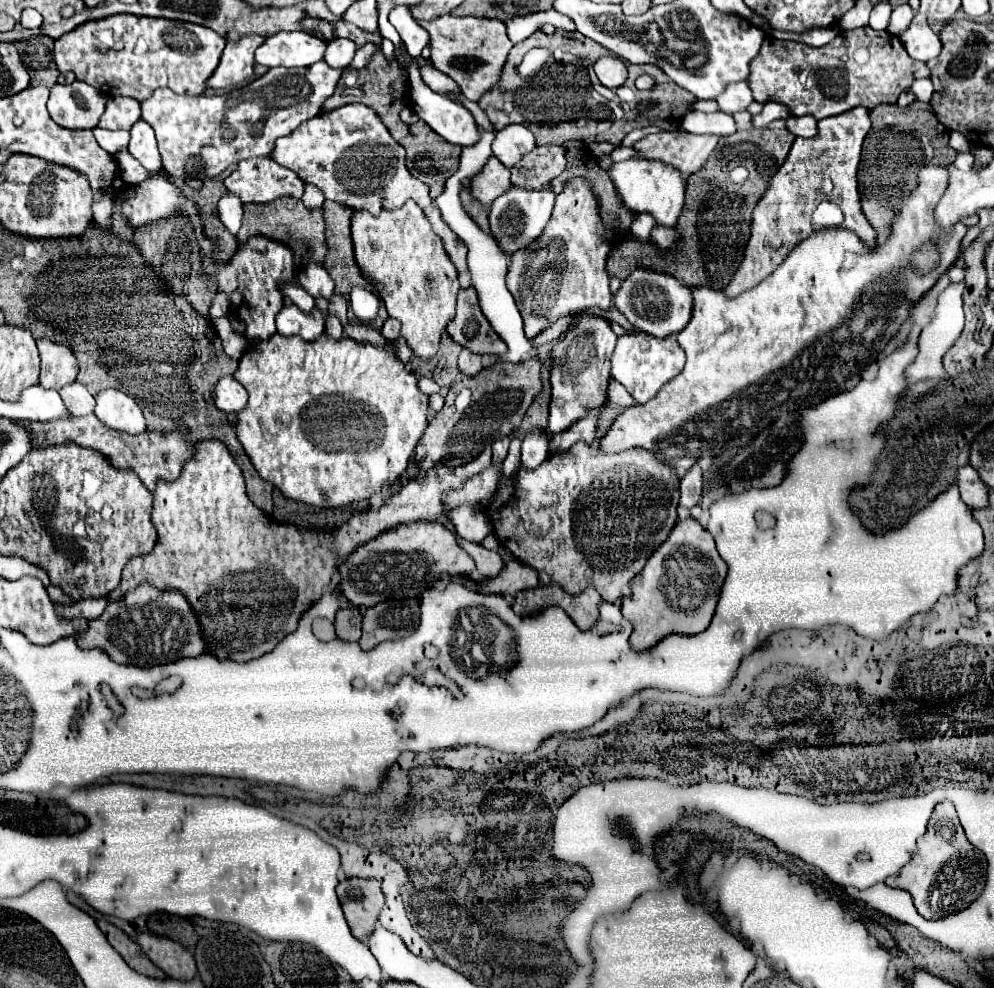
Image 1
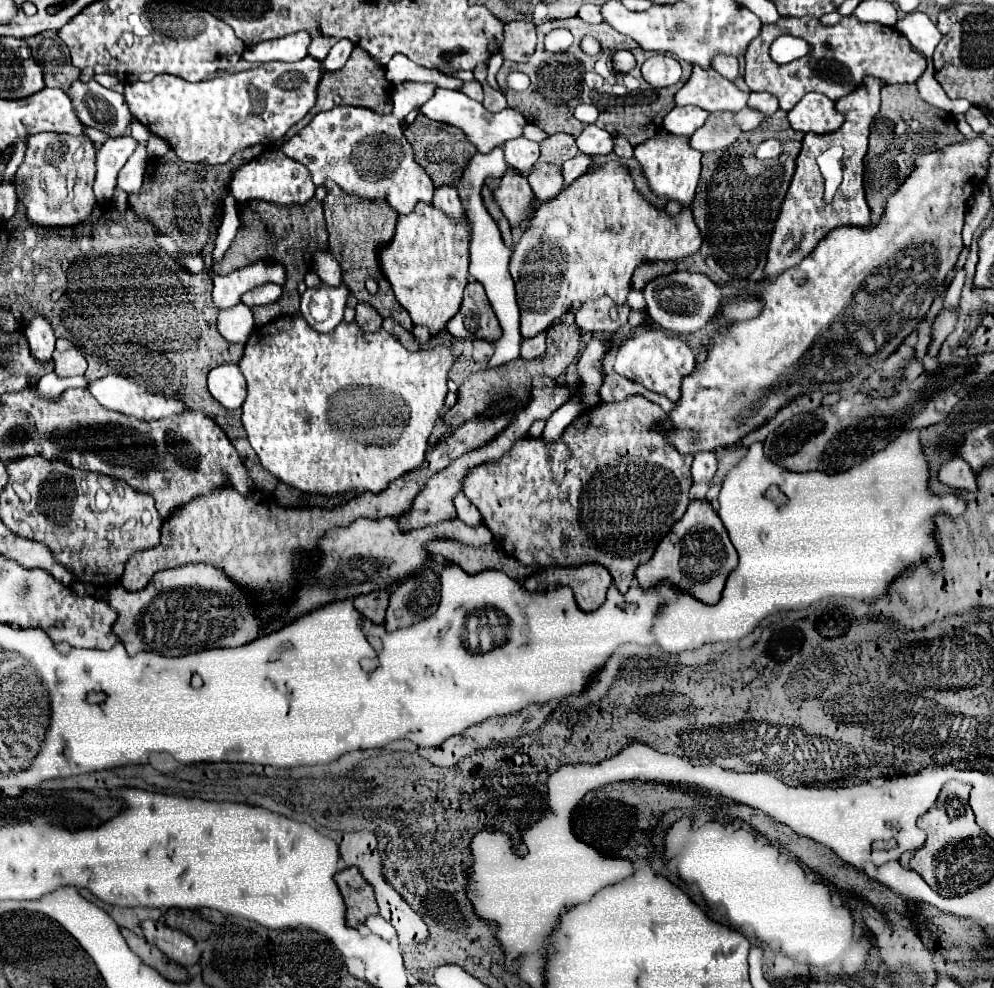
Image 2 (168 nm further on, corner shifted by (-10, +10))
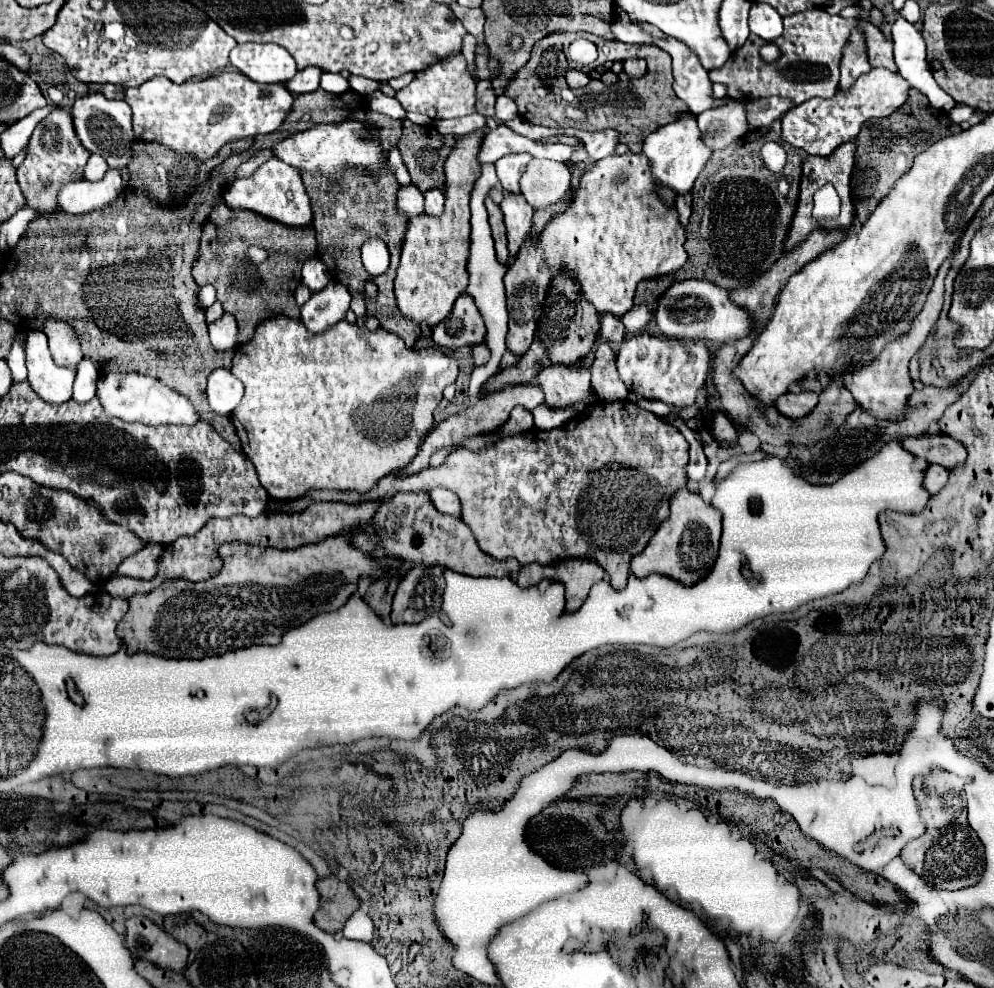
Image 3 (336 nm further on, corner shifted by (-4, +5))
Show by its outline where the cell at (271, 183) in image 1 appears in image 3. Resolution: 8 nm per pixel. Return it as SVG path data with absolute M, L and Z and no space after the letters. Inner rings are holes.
M271 157L267 163L263 163L253 175L231 181L225 189L223 199L229 209L249 209L289 227L305 227L313 221L311 201L305 193L301 173L277 157Z

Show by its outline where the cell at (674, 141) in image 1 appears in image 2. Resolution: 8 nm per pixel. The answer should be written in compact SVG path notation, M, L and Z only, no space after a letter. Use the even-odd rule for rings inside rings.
M743 108L741 112L735 114L735 120L739 122L741 130L755 130L755 128L765 120L765 116L763 116L763 112L759 112L759 110Z

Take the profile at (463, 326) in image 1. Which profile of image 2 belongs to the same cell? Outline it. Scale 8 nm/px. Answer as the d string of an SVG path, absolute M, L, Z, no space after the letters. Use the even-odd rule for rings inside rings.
M477 280L467 284L461 310L447 322L447 332L453 338L481 338L487 342L499 340L499 322L489 306L483 286Z

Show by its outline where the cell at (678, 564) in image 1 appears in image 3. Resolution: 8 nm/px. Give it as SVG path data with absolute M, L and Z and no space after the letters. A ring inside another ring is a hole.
M681 489L671 499L671 515L659 525L657 533L651 537L645 551L631 561L631 571L635 577L647 577L651 573L661 573L669 579L679 581L685 587L691 587L705 579L713 569L719 553L719 537L721 537L721 513L705 505L699 493L691 493Z

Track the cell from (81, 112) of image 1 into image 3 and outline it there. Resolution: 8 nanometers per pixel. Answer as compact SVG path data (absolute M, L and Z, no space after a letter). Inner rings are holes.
M89 93L79 99L75 99L71 107L73 125L81 139L81 143L91 151L99 153L107 159L109 167L125 167L131 159L131 143L135 141L133 129L131 129L131 109L125 101L107 99L101 93Z

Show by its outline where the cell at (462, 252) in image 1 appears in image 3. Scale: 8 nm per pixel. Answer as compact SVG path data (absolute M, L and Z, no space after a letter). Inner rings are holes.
M429 189L425 195L425 213L427 215L441 215L445 205L445 193L441 189Z

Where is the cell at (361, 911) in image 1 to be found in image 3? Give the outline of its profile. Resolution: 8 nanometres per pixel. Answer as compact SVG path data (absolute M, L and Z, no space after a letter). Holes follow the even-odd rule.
M335 875L319 879L317 889L321 893L321 911L315 915L317 925L327 933L341 931L345 921L361 907L357 893Z

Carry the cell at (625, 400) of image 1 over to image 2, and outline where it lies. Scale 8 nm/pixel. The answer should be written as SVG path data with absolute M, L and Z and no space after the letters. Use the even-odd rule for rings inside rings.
M629 396L621 402L609 402L609 404L599 402L597 406L587 408L579 418L575 418L565 428L563 436L557 442L545 444L545 440L541 440L541 438L521 438L511 446L511 450L503 458L475 466L463 478L463 492L471 500L471 504L475 504L477 510L481 512L483 524L491 530L495 546L499 546L509 556L515 556L521 564L527 564L527 566L531 566L531 564L535 564L535 566L581 566L585 562L595 562L595 564L601 564L609 570L619 592L625 594L629 590L631 580L635 578L635 568L639 564L645 564L653 556L661 538L685 514L685 510L691 502L689 500L689 488L693 484L693 478L691 478L693 456L683 456L677 452L677 448L667 438L669 426L671 426L671 422L669 422L667 414L657 404L649 402L643 396Z

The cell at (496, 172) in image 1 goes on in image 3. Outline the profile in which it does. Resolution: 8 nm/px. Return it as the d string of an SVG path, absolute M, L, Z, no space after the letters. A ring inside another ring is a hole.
M505 193L501 201L501 211L505 215L505 225L507 225L507 239L509 239L509 253L511 259L517 255L523 239L531 231L533 225L533 209L531 205L523 199L523 195L513 195Z

